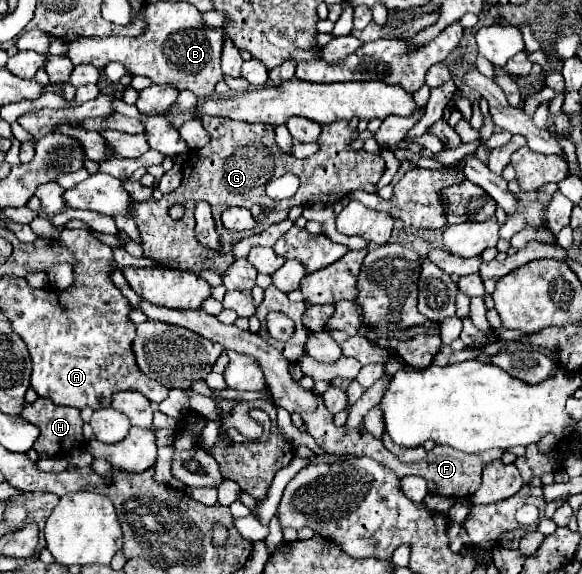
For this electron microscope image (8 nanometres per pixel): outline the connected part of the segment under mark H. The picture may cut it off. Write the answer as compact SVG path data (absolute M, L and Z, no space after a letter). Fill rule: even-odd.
M38 399L32 405L24 405L22 417L40 429L34 449L42 459L64 457L74 447L84 445L84 423L76 407L58 407L48 399Z

